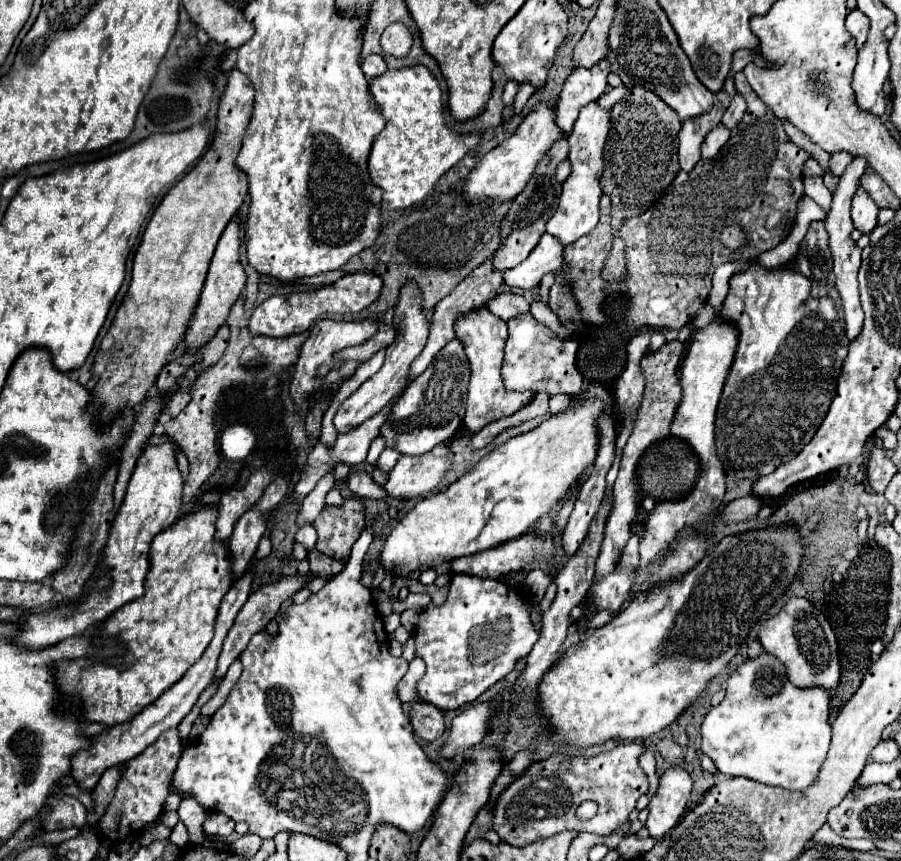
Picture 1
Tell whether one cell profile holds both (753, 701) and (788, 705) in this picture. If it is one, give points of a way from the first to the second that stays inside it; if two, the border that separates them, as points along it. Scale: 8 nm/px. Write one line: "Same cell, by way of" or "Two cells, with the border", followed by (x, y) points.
Same cell, by way of (771, 708)

